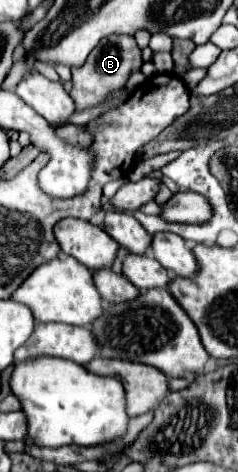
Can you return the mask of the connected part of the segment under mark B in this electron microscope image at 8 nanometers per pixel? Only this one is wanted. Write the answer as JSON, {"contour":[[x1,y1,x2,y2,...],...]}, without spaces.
{"contour":[[119,36,119,44,99,44,97,48,93,48,93,52,89,54,89,60,81,66,81,68,73,68,71,74,71,82,73,82,73,90,71,90,71,98,77,104,77,110,85,110,91,108,95,104,99,104,103,100,103,96,107,96,111,90,121,88,127,84,129,76,139,70,143,64,141,58,141,50,137,48,137,42,133,36]]}

